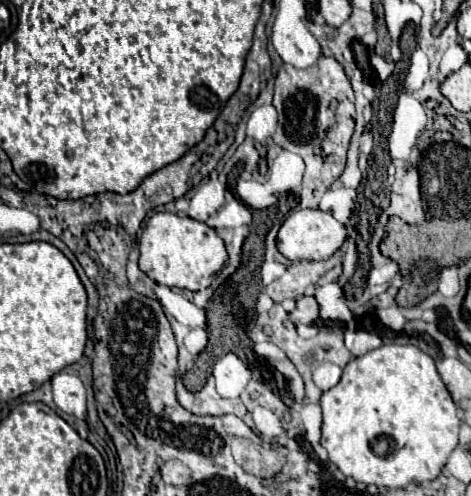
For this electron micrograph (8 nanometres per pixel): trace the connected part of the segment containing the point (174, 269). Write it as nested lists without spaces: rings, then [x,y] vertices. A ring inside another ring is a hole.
[[[157,212],[145,226],[139,240],[139,268],[157,284],[179,290],[205,290],[211,278],[227,262],[227,252],[223,240],[203,222],[189,216],[179,216],[173,212]]]

